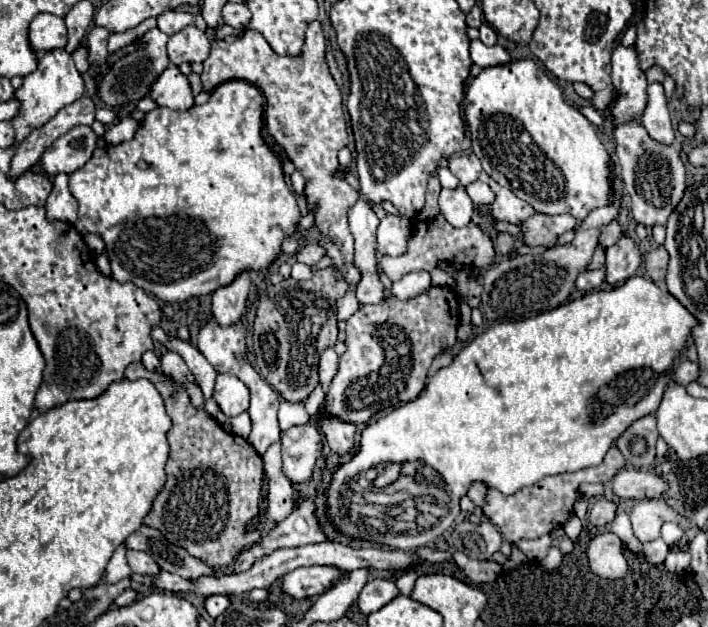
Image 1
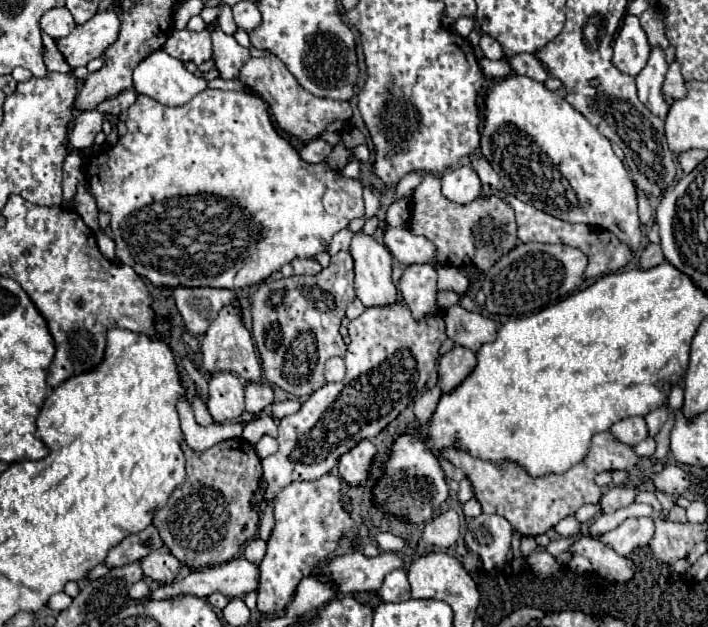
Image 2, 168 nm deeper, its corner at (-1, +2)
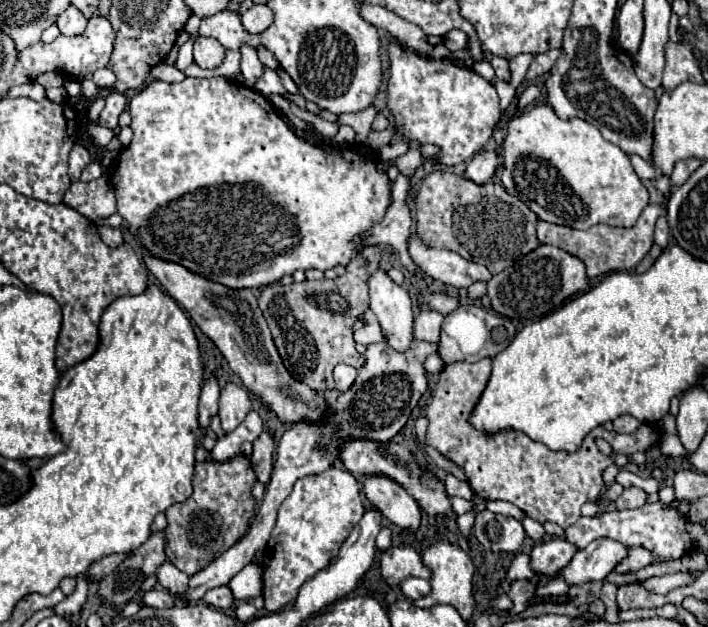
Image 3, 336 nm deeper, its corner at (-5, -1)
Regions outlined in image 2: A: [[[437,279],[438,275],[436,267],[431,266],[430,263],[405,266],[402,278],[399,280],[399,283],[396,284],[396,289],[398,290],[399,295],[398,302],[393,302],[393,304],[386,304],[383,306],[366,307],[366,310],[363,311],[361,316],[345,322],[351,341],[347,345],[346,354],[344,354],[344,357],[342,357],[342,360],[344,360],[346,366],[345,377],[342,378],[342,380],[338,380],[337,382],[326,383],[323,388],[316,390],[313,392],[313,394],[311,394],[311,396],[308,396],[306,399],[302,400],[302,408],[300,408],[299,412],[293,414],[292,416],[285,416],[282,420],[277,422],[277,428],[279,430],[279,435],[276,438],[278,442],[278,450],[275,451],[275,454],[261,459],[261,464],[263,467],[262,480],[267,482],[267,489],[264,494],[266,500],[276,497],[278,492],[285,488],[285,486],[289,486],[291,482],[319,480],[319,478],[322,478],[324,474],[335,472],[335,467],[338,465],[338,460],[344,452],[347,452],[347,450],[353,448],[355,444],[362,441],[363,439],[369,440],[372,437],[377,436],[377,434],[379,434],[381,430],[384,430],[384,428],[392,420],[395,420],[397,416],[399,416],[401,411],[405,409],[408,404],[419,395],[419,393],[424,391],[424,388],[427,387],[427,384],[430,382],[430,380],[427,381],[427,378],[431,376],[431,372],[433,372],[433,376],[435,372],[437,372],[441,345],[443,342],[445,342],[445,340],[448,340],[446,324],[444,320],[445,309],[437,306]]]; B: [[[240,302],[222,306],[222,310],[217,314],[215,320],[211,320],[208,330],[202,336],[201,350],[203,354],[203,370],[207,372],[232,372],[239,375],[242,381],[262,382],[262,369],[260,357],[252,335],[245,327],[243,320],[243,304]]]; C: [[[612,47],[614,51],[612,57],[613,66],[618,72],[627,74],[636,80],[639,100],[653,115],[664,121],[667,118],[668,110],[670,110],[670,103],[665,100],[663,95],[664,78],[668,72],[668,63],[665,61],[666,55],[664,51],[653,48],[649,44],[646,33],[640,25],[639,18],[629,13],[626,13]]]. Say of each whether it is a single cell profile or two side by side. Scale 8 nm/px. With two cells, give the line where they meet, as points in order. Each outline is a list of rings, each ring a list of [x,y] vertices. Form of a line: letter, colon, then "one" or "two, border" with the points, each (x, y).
A: two, border (399, 297), (416, 318), (429, 313), (437, 306)
B: one
C: two, border (652, 47), (647, 55), (646, 63), (633, 78)

